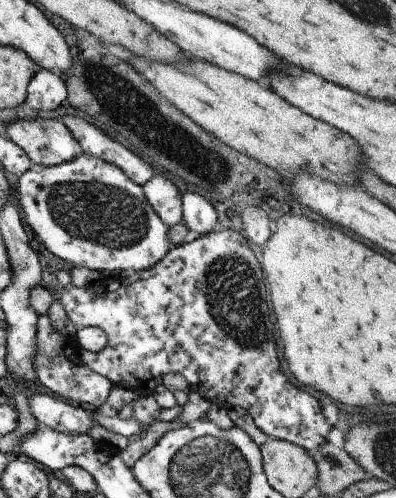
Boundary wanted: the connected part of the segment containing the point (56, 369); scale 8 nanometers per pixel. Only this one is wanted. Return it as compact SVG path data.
M43 284L33 286L28 291L28 302L37 314L36 321L36 354L34 357L34 372L37 381L49 389L51 393L63 397L66 402L80 407L99 407L107 399L110 388L113 386L108 379L97 375L79 360L79 345L75 337L61 335L47 317L47 310L51 302L55 301L54 295Z

